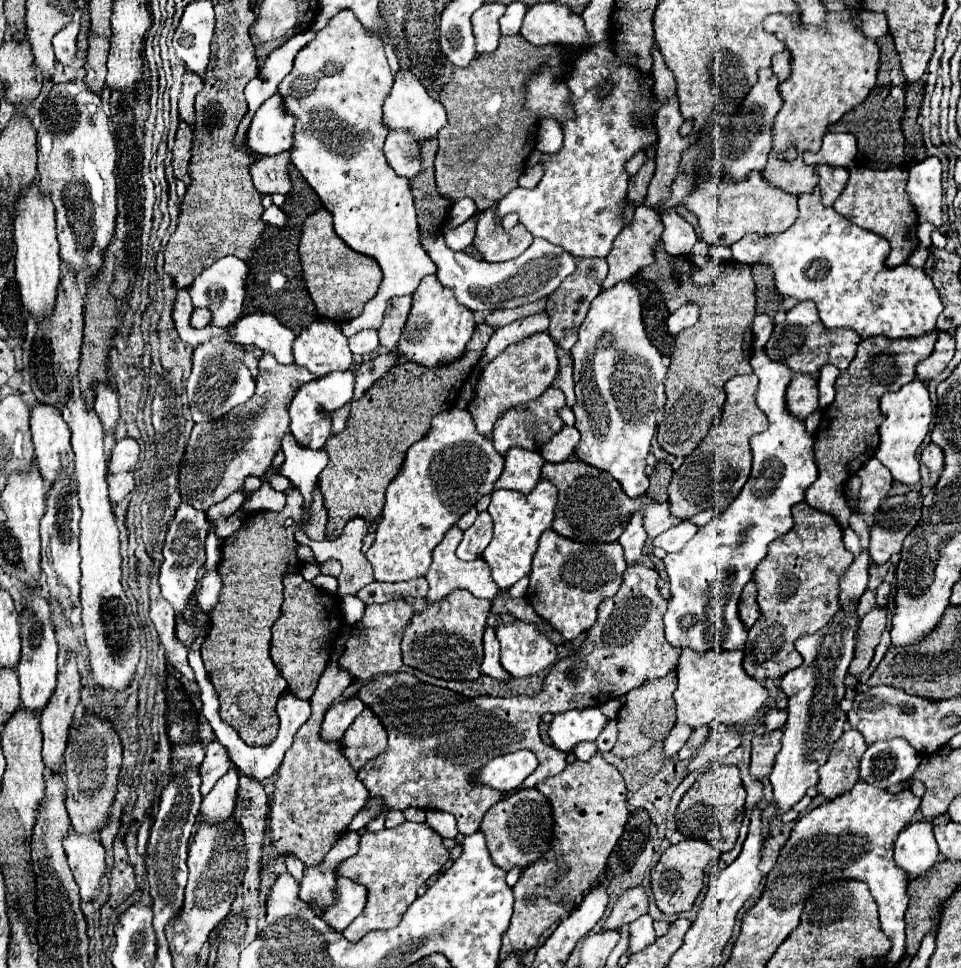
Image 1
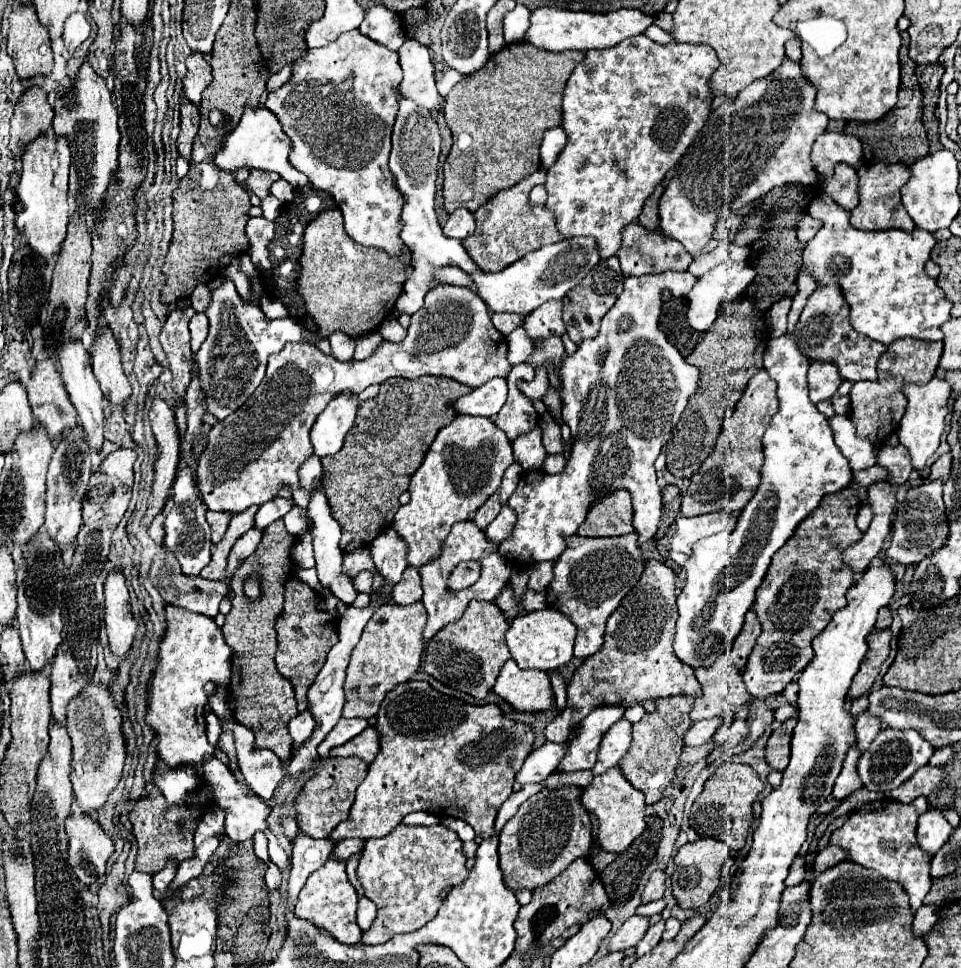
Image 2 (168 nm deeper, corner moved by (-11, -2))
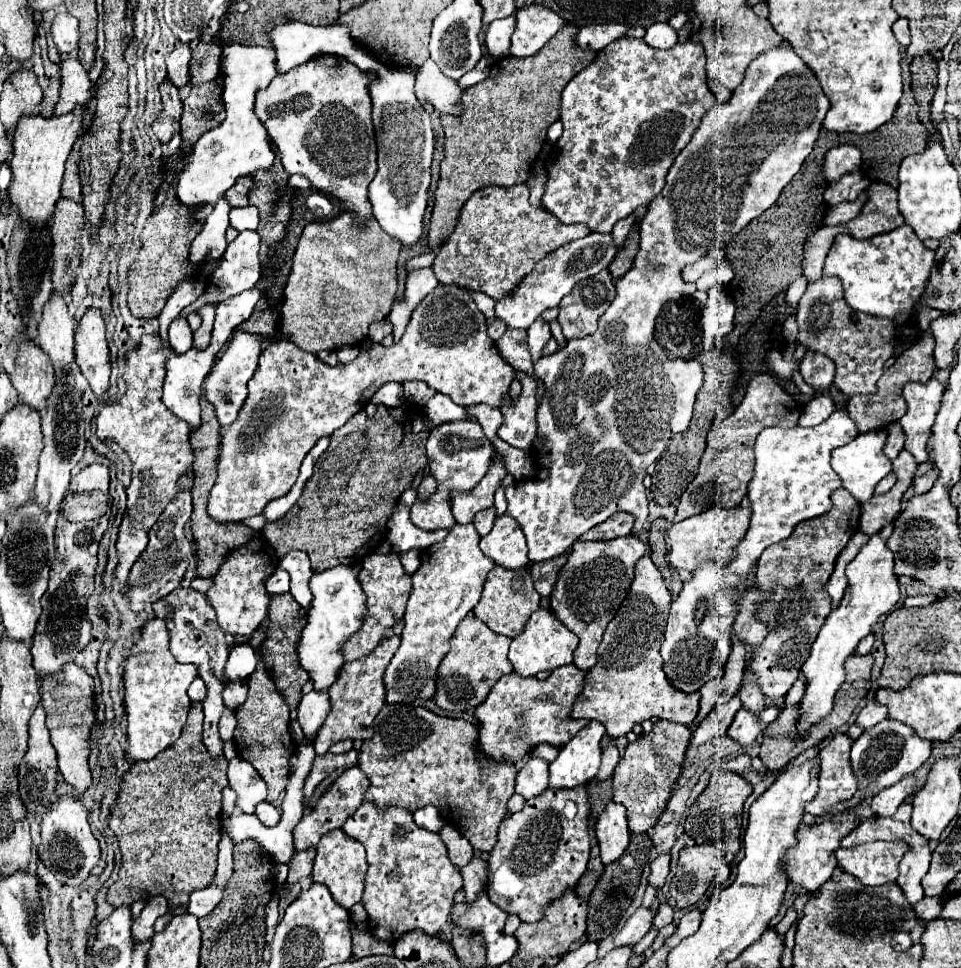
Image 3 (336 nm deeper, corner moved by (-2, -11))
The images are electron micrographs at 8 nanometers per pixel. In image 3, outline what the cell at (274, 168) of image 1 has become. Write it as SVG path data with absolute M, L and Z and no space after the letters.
M239 177L235 181L235 185L225 193L225 199L229 201L231 207L245 207L245 205L249 205L247 193L251 187L253 187L253 181L249 177Z

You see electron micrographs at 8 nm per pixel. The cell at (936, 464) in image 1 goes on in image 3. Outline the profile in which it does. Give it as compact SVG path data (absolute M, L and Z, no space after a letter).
M927 469L925 473L921 473L921 475L917 475L917 477L913 479L913 489L915 489L917 495L923 495L923 493L927 493L927 491L933 487L935 481L937 481L935 469Z

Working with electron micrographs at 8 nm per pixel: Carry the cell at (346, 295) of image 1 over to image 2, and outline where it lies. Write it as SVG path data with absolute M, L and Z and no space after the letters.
M338 208L322 210L306 226L300 264L298 292L304 296L308 316L316 320L322 336L338 330L348 336L360 336L376 330L392 312L404 284L404 264L382 250L356 244L344 232Z

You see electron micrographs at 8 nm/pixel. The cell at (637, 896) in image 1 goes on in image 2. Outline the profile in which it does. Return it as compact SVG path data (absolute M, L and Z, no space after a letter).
M658 870L650 876L644 892L642 892L642 900L640 904L648 904L648 902L656 902L664 896L664 872Z

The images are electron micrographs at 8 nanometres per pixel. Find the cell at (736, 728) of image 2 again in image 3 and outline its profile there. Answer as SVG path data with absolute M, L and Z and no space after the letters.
M741 707L741 711L735 715L735 719L731 723L731 731L729 731L731 739L735 739L739 745L747 747L757 739L759 733L761 733L759 719L755 715L751 715L751 711Z

